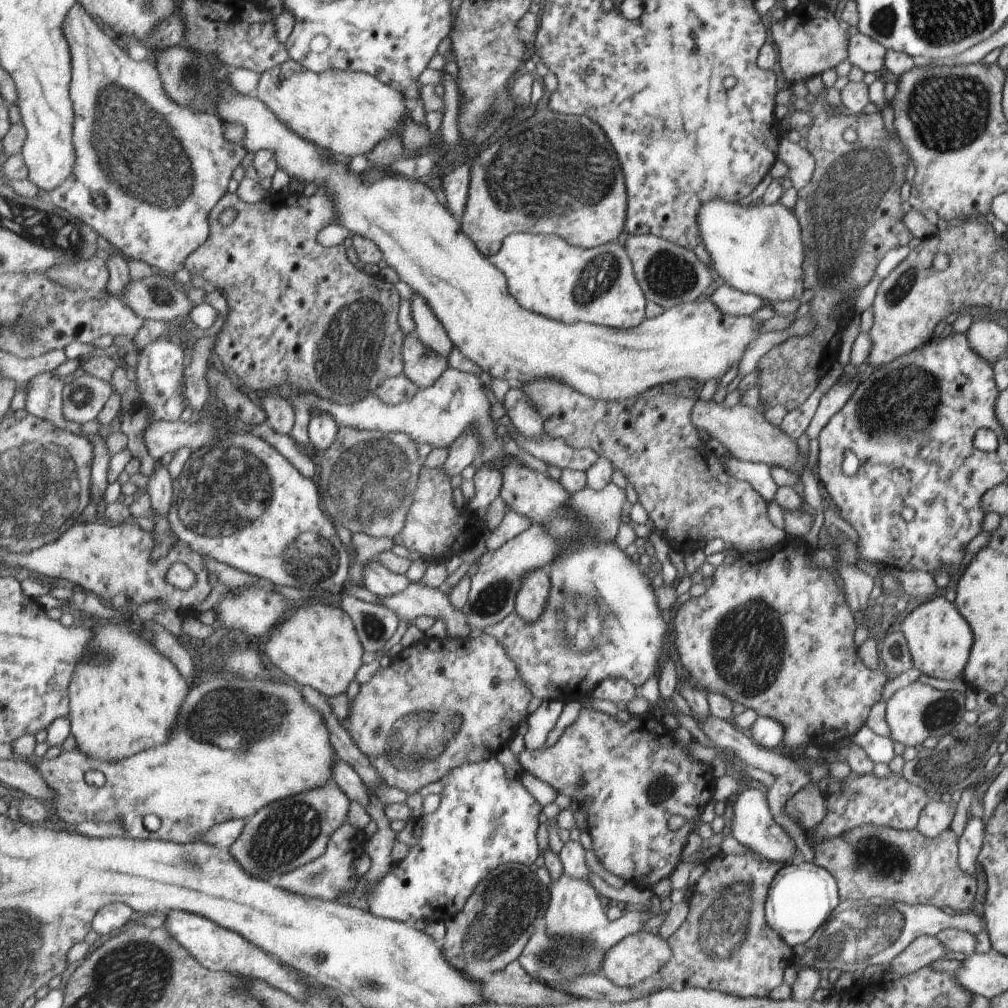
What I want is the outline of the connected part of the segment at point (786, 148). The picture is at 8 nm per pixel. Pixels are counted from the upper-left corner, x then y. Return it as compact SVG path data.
M784 139L778 157L787 166L787 177L796 191L809 182L815 171L815 164L814 158L805 149L799 147L797 143L789 143Z

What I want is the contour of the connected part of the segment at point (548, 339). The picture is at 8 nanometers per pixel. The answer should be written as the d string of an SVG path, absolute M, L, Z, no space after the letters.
M224 78L221 81L218 80L218 114L219 118L223 120L226 124L236 122L245 125L247 129L247 134L245 140L242 142L243 146L246 148L247 152L253 152L254 154L258 153L263 149L271 149L275 151L278 166L279 168L285 170L289 176L294 176L299 180L303 180L305 185L308 182L314 182L316 188L320 189L325 187L328 190L328 195L334 200L338 210L338 224L344 226L349 235L358 234L372 240L377 248L381 251L382 259L385 260L387 266L390 266L395 270L398 276L398 280L401 280L407 284L411 290L417 294L420 294L423 297L423 300L426 300L428 307L431 308L432 313L435 317L439 319L439 322L443 325L449 340L452 342L452 346L456 346L461 354L467 359L474 362L483 372L487 372L493 378L500 378L501 380L506 380L511 385L523 385L524 383L530 383L536 379L551 379L555 378L563 382L565 386L571 387L573 390L581 393L582 395L591 395L591 398L599 398L602 401L618 400L622 401L623 399L631 398L631 396L639 396L641 394L646 394L648 391L652 391L661 387L670 388L676 380L681 380L681 378L689 378L689 380L697 380L697 382L707 382L707 380L713 380L721 378L731 366L737 366L737 362L741 360L743 356L743 350L745 346L753 340L759 333L759 326L761 326L761 321L757 318L752 318L750 315L747 316L738 316L738 317L728 317L727 315L721 314L718 307L710 301L706 296L697 298L697 300L688 303L679 303L674 307L665 309L661 314L658 314L654 317L647 317L645 321L641 321L637 326L628 329L616 329L604 327L603 325L594 325L586 322L578 322L575 324L568 325L567 323L562 323L559 321L554 321L550 318L545 318L543 315L528 311L526 308L519 306L518 301L514 298L509 291L509 287L506 285L506 275L502 273L495 267L491 262L487 262L487 257L479 252L475 248L474 243L471 242L470 238L465 238L463 232L459 230L457 222L451 218L451 214L437 202L435 194L423 186L421 182L415 182L415 180L405 180L405 177L401 175L386 175L381 179L376 179L373 183L369 183L366 179L362 178L361 174L355 174L350 171L347 167L348 160L345 158L338 158L337 162L329 162L327 158L321 156L322 152L325 154L331 154L331 152L325 151L323 148L319 147L317 143L311 142L310 140L305 140L301 135L298 135L292 131L278 116L270 109L270 106L263 102L257 95L242 95L239 93L231 84L230 78Z

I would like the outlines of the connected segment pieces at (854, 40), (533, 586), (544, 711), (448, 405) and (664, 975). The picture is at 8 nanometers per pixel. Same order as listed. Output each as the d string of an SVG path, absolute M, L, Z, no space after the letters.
M859 32L851 35L846 59L851 66L859 67L864 73L883 71L885 49L872 38Z
M539 569L523 577L521 589L517 592L514 602L514 612L527 623L534 623L542 618L541 612L549 592L549 576L547 572Z
M551 699L542 700L541 704L531 713L527 719L527 731L522 736L523 748L528 751L540 749L546 739L547 732L553 728L555 720L564 706L562 701Z
M447 368L433 385L419 389L413 398L407 402L391 406L373 394L363 397L355 403L332 403L329 399L317 397L314 393L301 391L298 387L276 387L275 391L285 393L294 404L294 398L305 395L312 406L313 411L329 411L338 422L339 428L352 426L356 429L381 432L400 432L408 434L420 445L428 443L433 448L449 448L453 440L457 440L460 434L477 429L482 442L482 453L477 460L477 467L487 465L486 462L497 462L501 452L501 442L493 434L493 424L489 420L489 402L483 394L483 386L471 373Z
M713 852L711 856L707 857L705 863L706 869L699 877L699 880L694 884L693 892L688 900L686 917L681 921L680 926L674 930L673 934L666 940L666 943L673 951L672 957L658 970L657 973L664 982L666 988L673 989L674 991L680 991L685 987L699 987L700 989L711 989L714 991L722 991L723 993L734 994L739 998L767 997L771 990L776 986L781 985L781 974L783 974L783 970L788 966L791 966L792 948L787 948L787 944L783 942L783 939L776 932L773 932L765 922L765 898L767 898L767 889L775 871L781 867L774 863L768 863L763 858L761 858L761 861L756 860L751 857L751 854L725 855L718 852Z

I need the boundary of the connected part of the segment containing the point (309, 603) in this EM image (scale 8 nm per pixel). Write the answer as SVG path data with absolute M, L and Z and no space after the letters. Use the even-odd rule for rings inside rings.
M319 599L306 600L304 605L297 607L294 613L280 622L265 639L267 655L283 673L298 684L311 687L324 694L326 698L335 694L345 693L347 684L353 680L355 670L361 664L361 645L358 633L351 624L352 619L343 608L329 606Z

